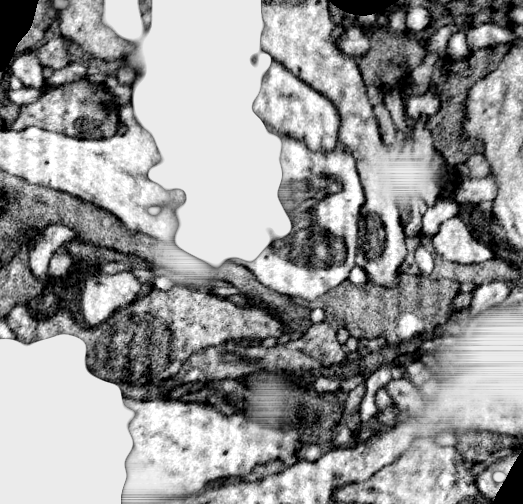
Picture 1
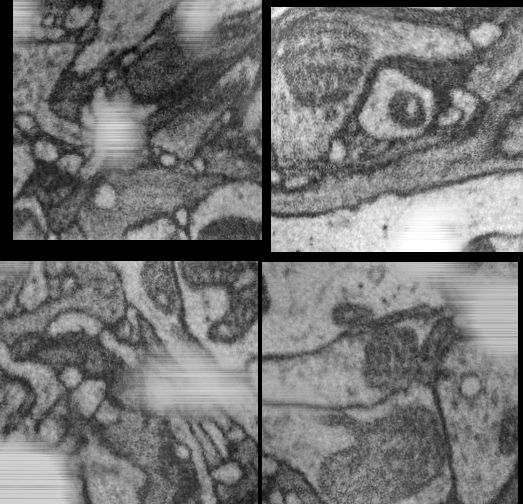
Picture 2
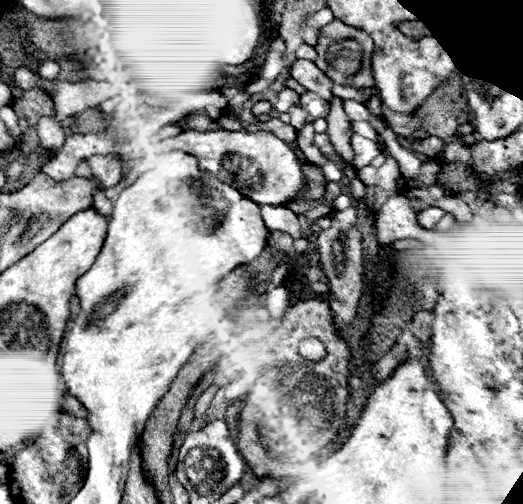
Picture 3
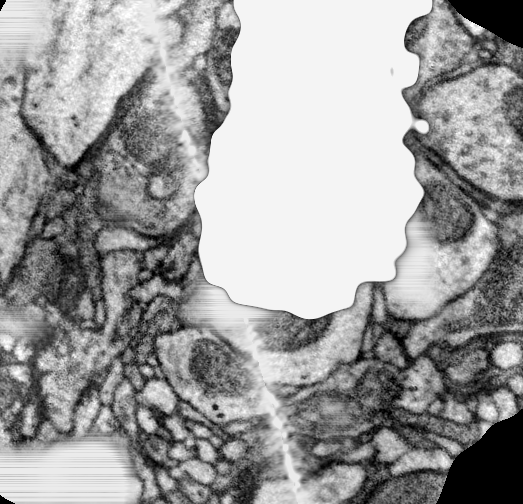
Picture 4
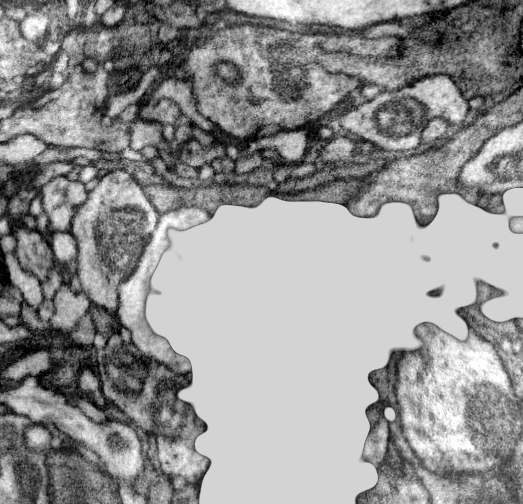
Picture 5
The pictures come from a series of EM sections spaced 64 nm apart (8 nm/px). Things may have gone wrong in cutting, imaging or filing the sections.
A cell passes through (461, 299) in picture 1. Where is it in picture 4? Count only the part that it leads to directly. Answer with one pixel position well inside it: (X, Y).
(155, 448)

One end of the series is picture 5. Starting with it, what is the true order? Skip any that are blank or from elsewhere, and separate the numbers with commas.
5, 4, 3, 2, 1

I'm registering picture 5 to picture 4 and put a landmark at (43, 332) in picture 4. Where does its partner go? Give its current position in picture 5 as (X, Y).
(82, 88)

